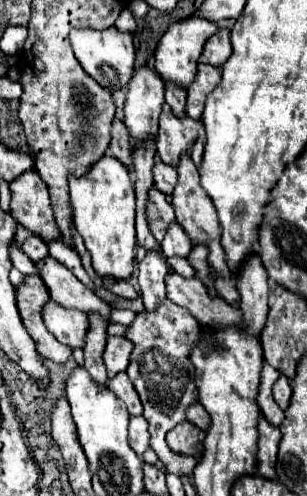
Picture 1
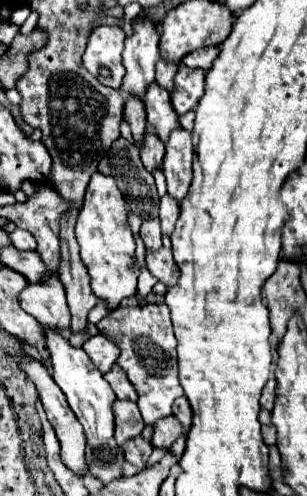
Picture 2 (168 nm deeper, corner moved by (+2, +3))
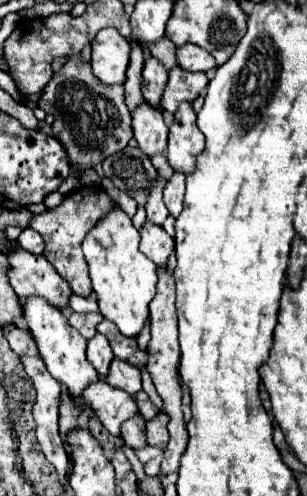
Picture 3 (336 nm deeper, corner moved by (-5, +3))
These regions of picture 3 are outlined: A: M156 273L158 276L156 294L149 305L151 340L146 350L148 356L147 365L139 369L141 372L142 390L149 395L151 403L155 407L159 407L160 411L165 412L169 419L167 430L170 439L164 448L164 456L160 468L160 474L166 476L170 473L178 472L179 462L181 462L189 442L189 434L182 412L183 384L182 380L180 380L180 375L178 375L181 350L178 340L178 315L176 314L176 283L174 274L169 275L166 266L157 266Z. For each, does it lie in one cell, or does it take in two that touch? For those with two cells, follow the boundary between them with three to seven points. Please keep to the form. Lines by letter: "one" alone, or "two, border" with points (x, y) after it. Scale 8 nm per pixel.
A: two, border (146, 367), (152, 384), (162, 401), (163, 410)

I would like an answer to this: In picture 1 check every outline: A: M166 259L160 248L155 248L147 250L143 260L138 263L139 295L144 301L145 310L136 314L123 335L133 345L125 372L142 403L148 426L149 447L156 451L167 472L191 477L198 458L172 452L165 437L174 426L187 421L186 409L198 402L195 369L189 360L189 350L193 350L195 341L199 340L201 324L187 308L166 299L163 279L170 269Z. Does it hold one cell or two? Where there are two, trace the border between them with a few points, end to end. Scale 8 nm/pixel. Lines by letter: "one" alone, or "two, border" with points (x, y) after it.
A: two, border (166, 299), (159, 302), (152, 309), (145, 310)

